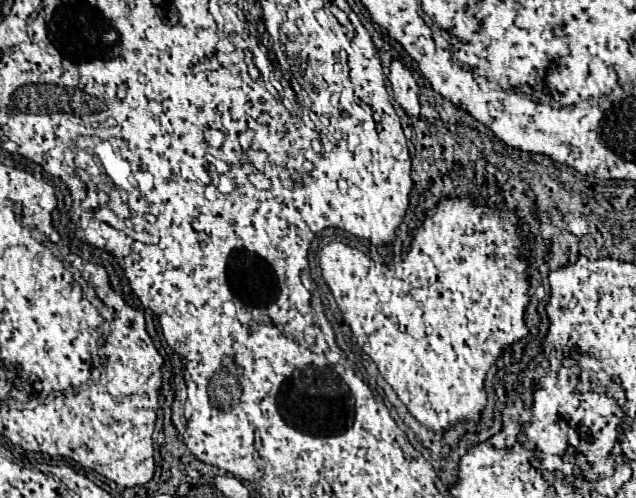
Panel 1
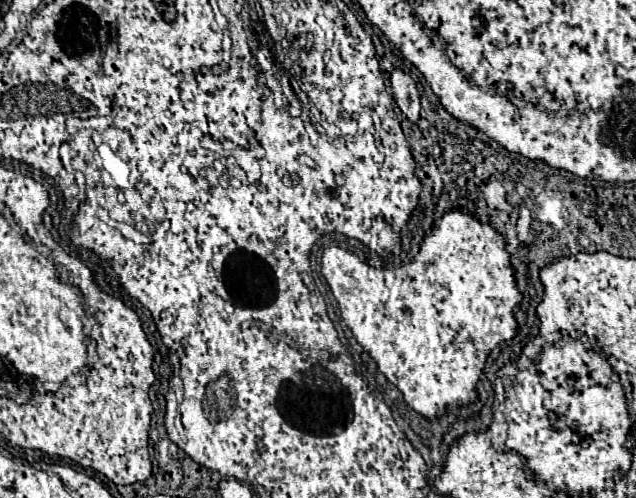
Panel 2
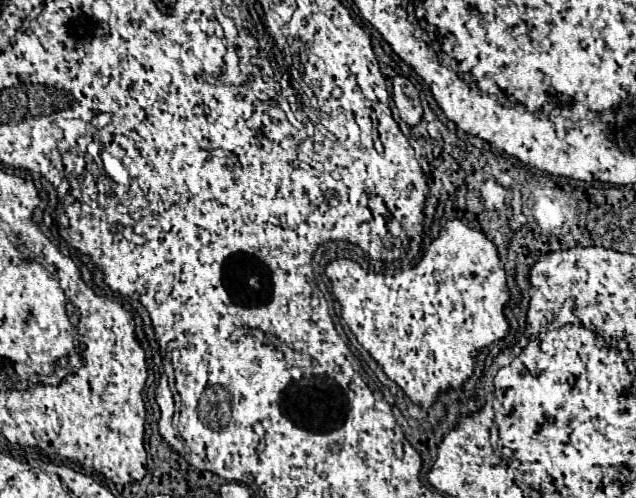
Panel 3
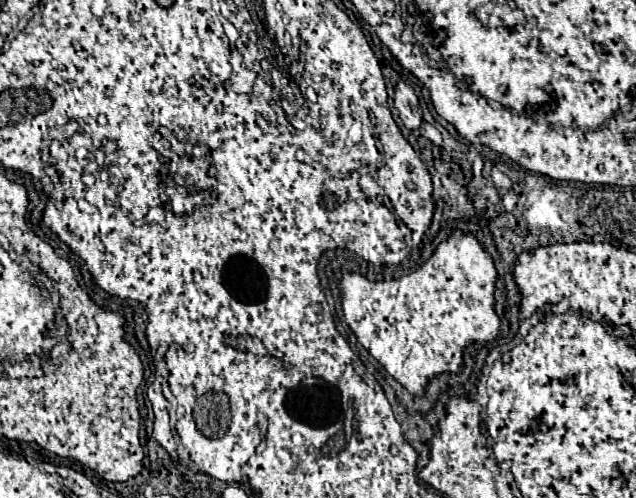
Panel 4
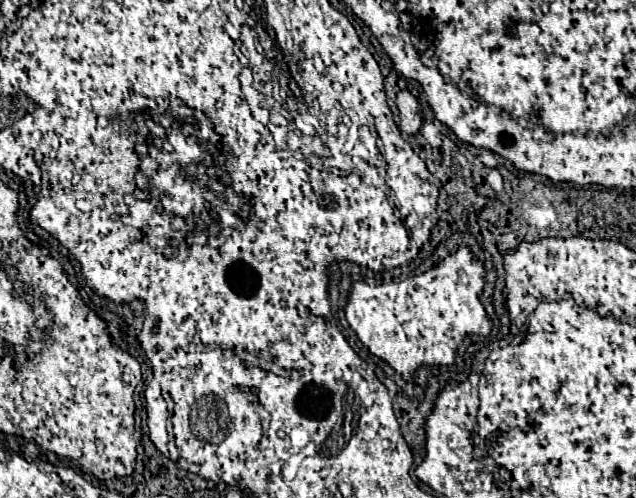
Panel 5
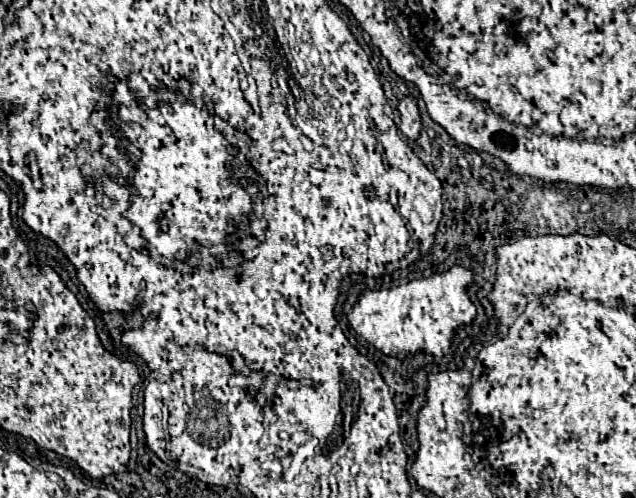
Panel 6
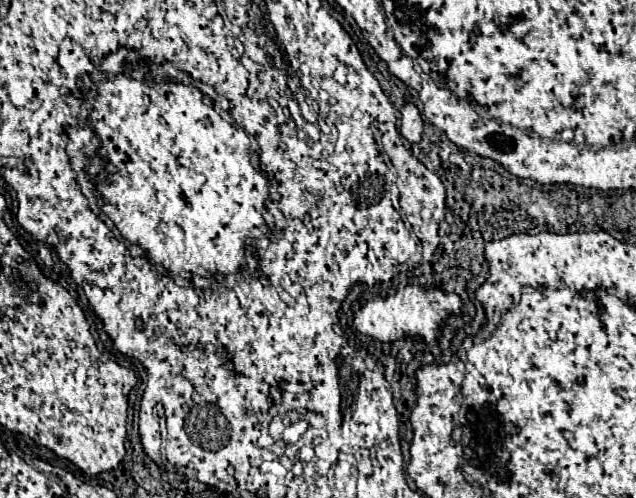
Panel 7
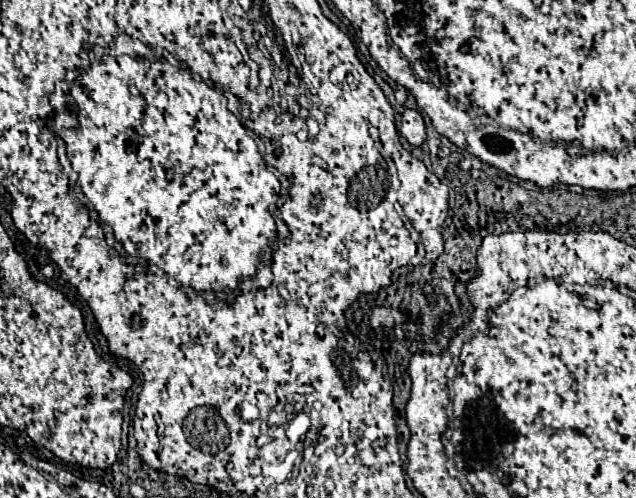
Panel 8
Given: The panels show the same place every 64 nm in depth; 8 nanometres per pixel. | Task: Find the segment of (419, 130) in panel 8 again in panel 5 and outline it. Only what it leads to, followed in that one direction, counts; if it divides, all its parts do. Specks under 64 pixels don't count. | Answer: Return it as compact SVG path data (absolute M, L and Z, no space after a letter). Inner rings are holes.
M402 90L402 92L398 92L396 106L400 110L400 120L402 120L400 130L406 134L416 134L422 126L422 116L418 114L416 98L408 90Z

